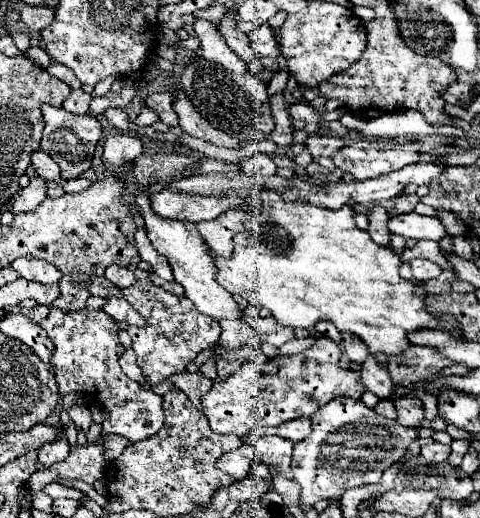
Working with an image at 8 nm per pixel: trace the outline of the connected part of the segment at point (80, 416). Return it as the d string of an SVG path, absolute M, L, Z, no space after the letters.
M72 406L70 410L68 410L68 414L70 414L70 418L72 418L72 422L76 424L76 428L78 430L88 430L88 416L90 416L90 410L88 408L84 408L84 406Z

